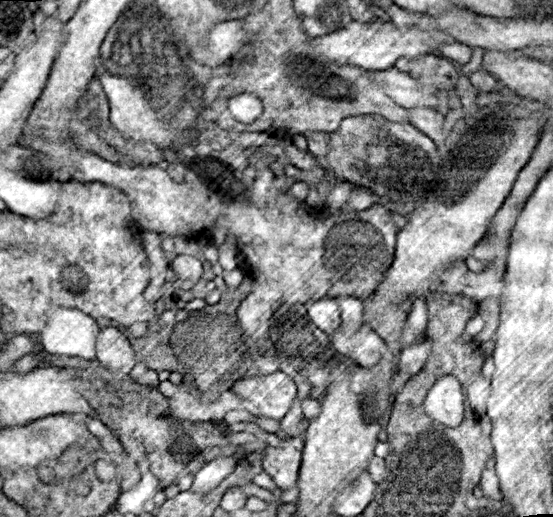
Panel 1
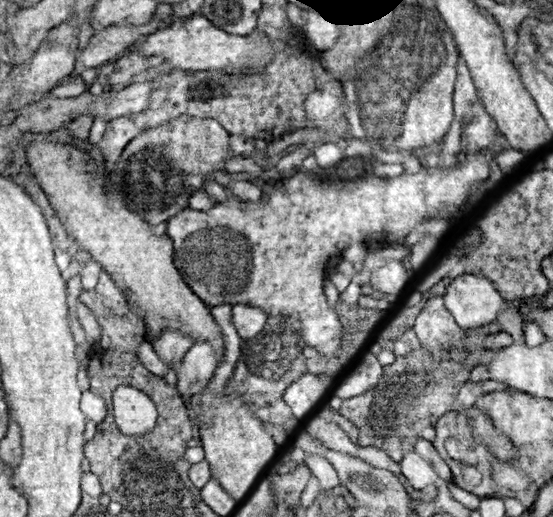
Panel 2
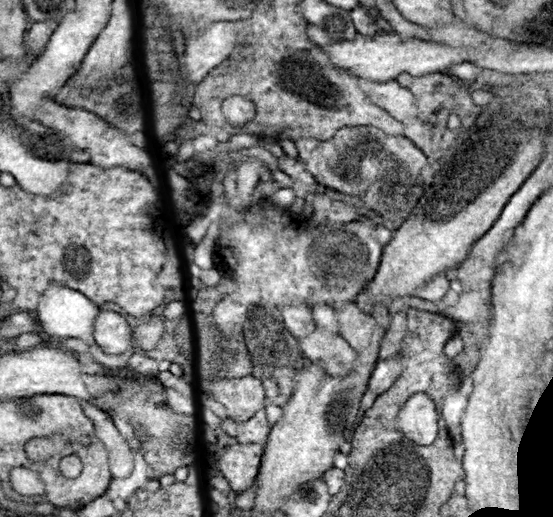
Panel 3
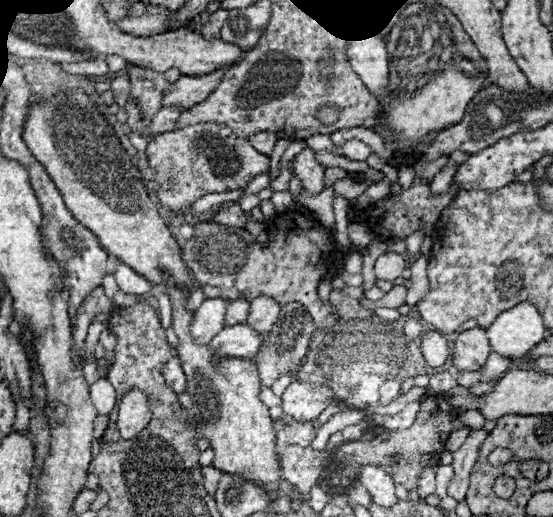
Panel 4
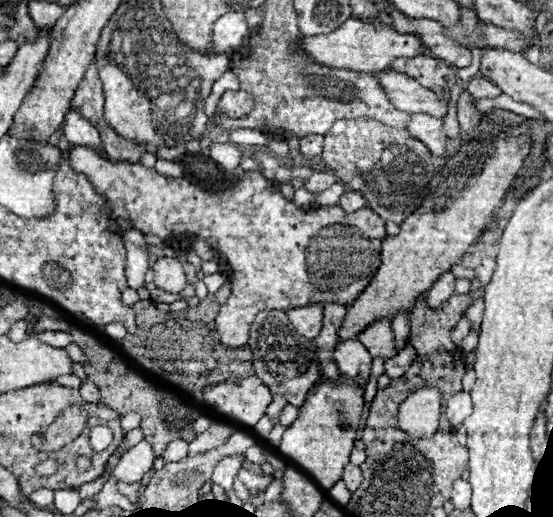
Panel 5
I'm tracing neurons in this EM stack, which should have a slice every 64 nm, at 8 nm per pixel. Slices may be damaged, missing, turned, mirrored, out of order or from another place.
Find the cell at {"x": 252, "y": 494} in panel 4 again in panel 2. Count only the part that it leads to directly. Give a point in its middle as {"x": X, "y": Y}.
{"x": 213, "y": 496}

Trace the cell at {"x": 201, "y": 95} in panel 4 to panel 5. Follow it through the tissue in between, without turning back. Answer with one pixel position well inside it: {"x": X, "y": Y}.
{"x": 408, "y": 97}

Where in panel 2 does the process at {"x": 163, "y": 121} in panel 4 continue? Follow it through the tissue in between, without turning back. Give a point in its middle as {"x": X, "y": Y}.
{"x": 117, "y": 134}

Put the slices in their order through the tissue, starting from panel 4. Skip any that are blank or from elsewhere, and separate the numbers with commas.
4, 3, 1, 5, 2

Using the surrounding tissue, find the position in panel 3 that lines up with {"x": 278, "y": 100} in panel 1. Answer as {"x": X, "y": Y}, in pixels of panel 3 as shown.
{"x": 272, "y": 104}

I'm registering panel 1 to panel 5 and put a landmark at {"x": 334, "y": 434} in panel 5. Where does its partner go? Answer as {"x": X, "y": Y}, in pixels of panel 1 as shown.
{"x": 359, "y": 428}

